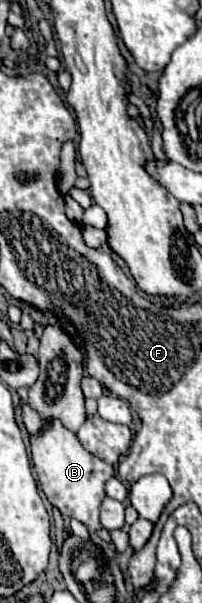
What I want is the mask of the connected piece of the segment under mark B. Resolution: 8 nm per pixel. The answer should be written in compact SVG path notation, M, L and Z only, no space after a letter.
M44 422L42 428L30 436L30 452L40 486L48 502L58 508L64 516L80 520L90 532L98 530L102 524L98 520L100 502L104 500L104 482L114 476L114 466L88 454L72 430L64 430L60 422Z

